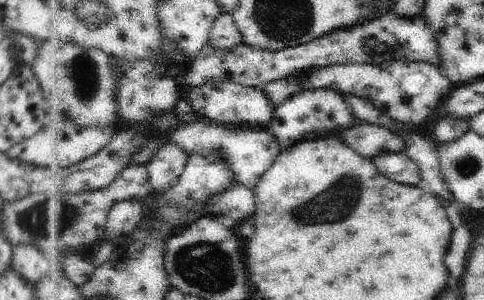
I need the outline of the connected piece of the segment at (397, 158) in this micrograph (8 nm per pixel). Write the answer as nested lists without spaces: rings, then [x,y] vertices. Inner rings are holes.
[[[386,153],[374,159],[379,171],[403,184],[423,185],[421,168],[406,153]]]

